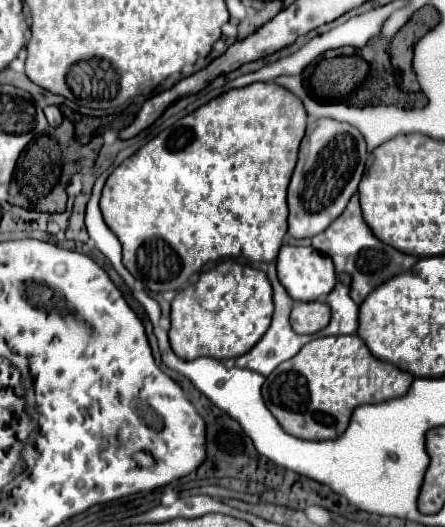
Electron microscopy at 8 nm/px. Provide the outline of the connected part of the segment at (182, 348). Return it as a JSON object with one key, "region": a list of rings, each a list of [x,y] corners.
{"region":[[[220,262],[172,300],[170,346],[184,360],[202,354],[210,358],[236,358],[246,354],[264,336],[272,312],[272,286],[262,270],[248,264]]]}

